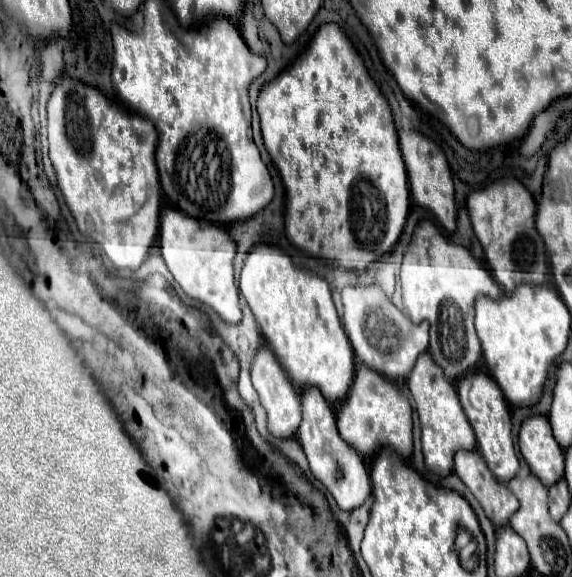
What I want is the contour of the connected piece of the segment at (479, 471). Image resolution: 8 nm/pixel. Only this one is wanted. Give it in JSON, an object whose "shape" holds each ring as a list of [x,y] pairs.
{"shape":[[[476,449],[456,451],[454,473],[480,501],[488,519],[496,527],[508,525],[510,517],[518,511],[518,499],[506,485],[492,477],[488,465],[484,465],[484,457],[480,457]]]}

